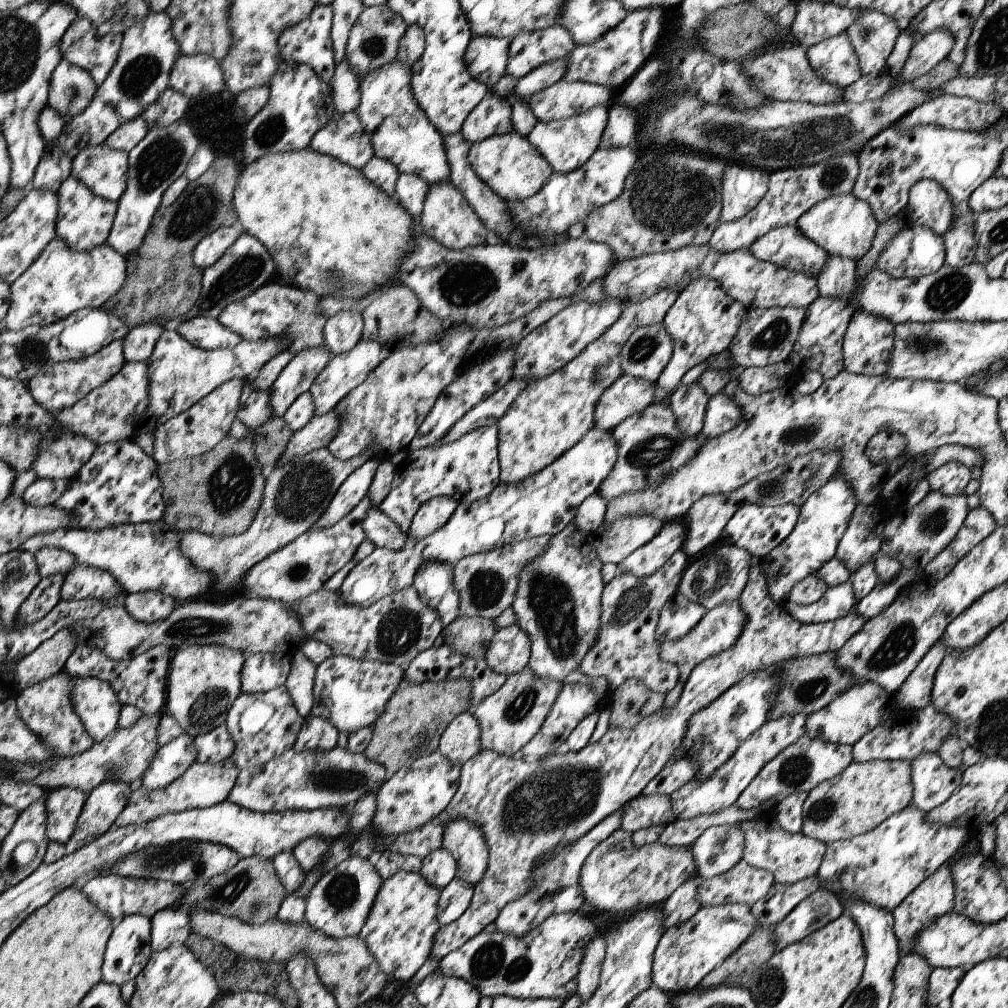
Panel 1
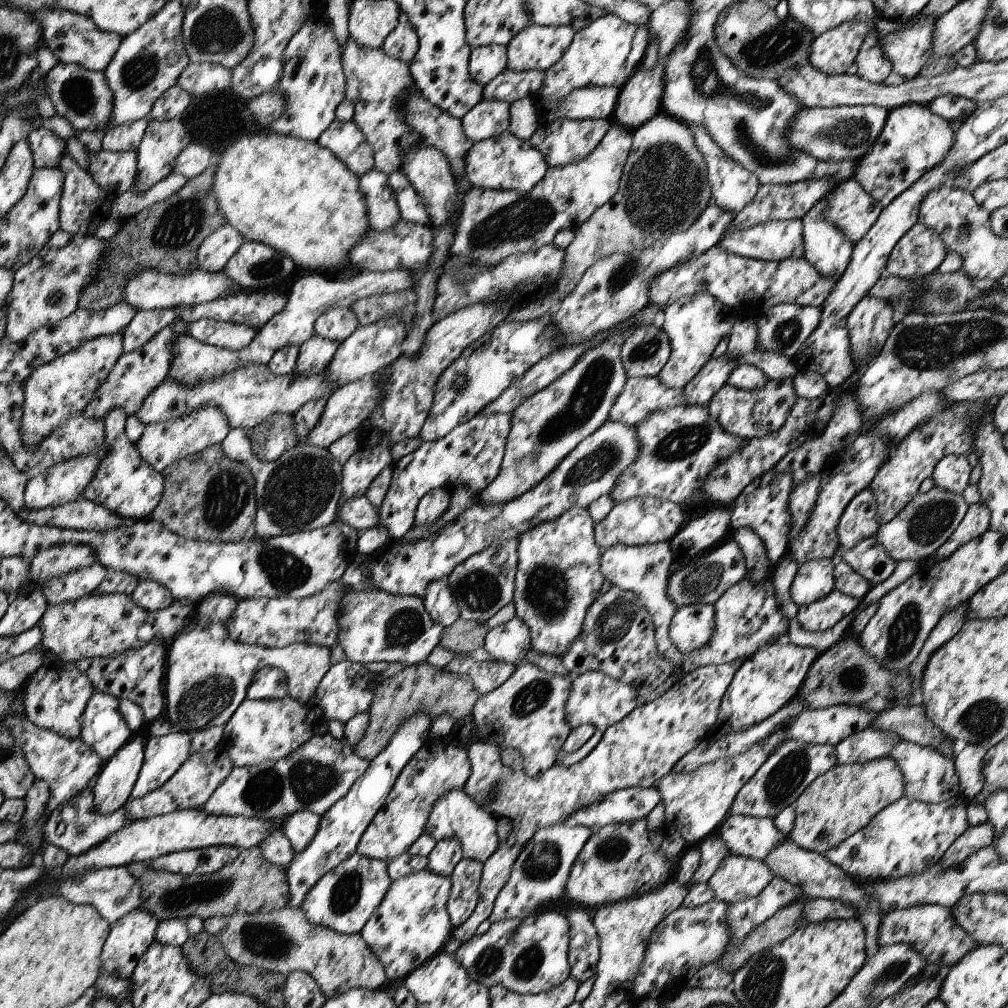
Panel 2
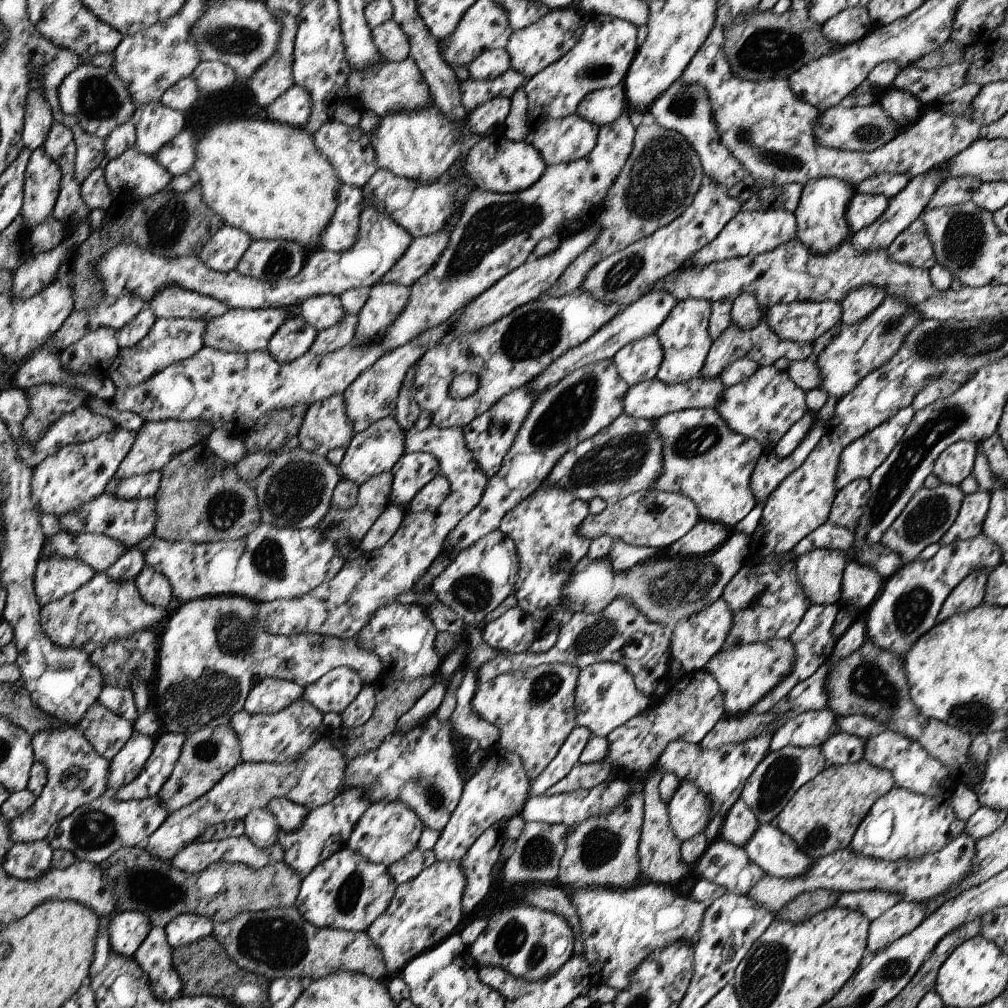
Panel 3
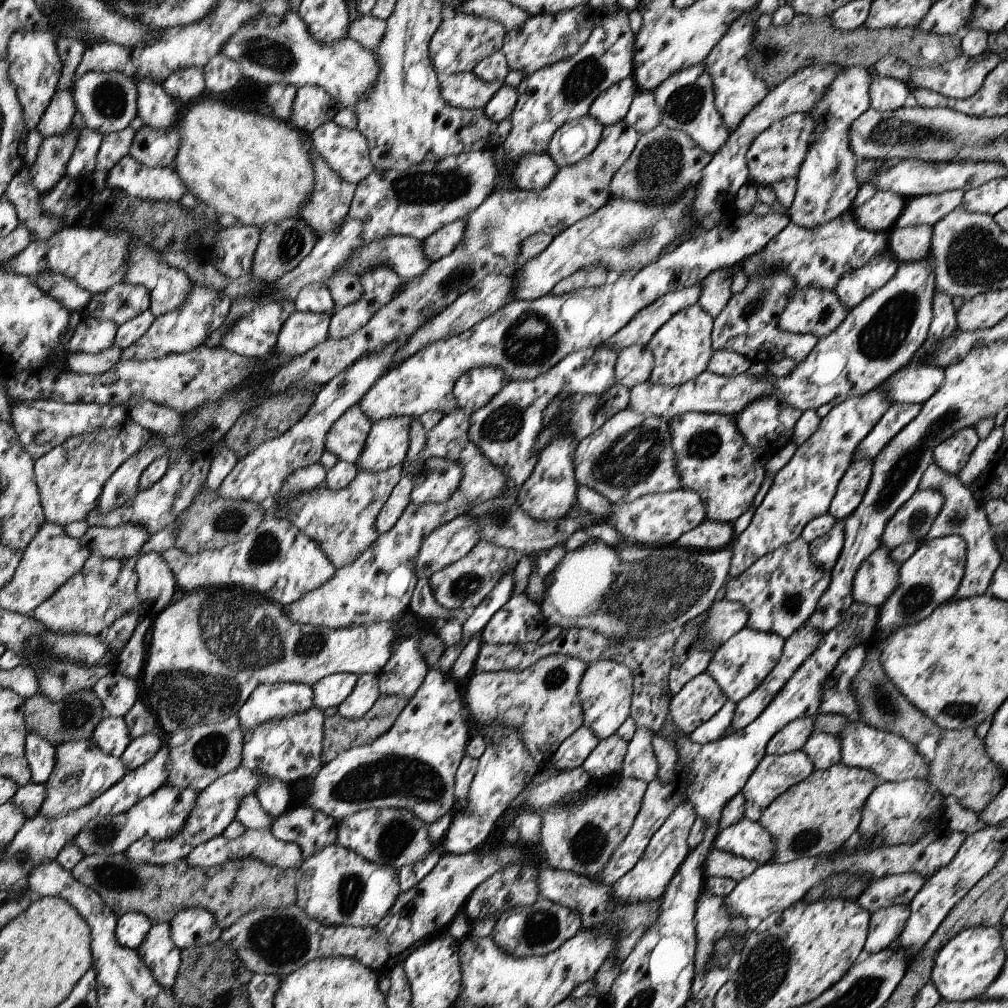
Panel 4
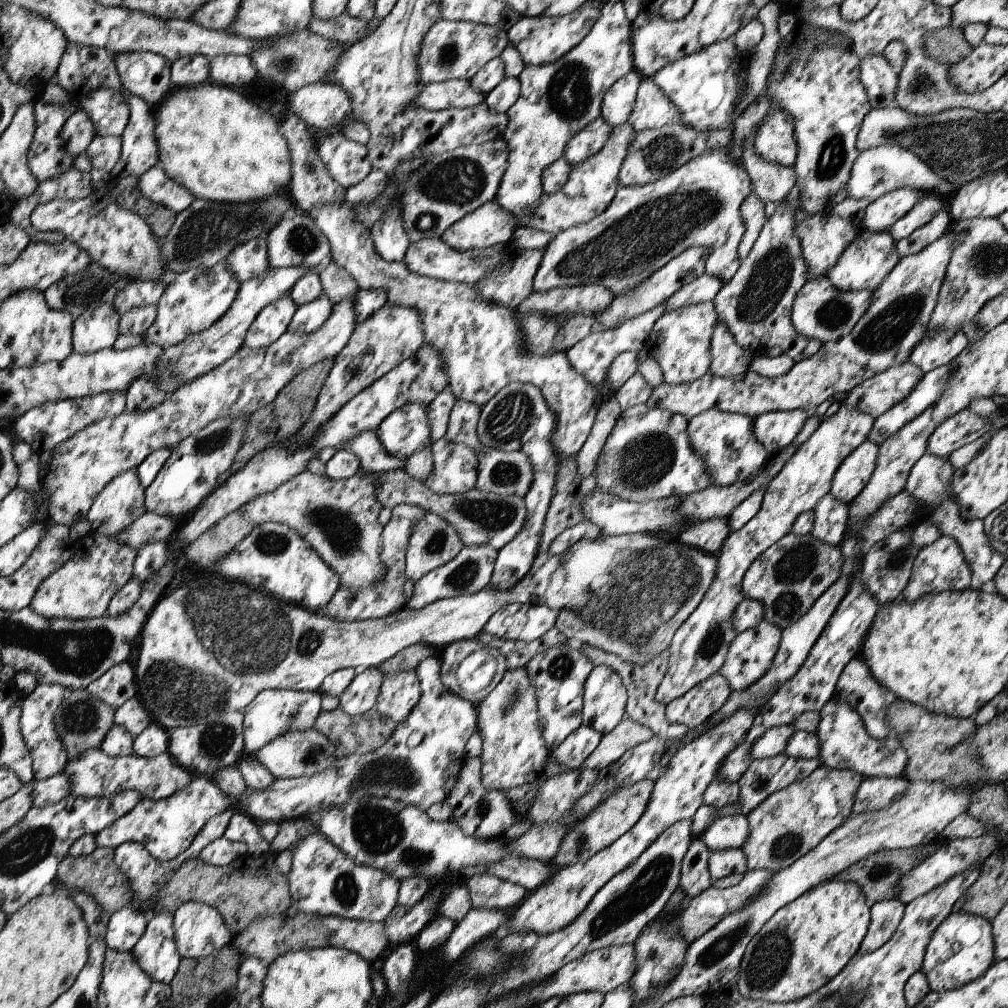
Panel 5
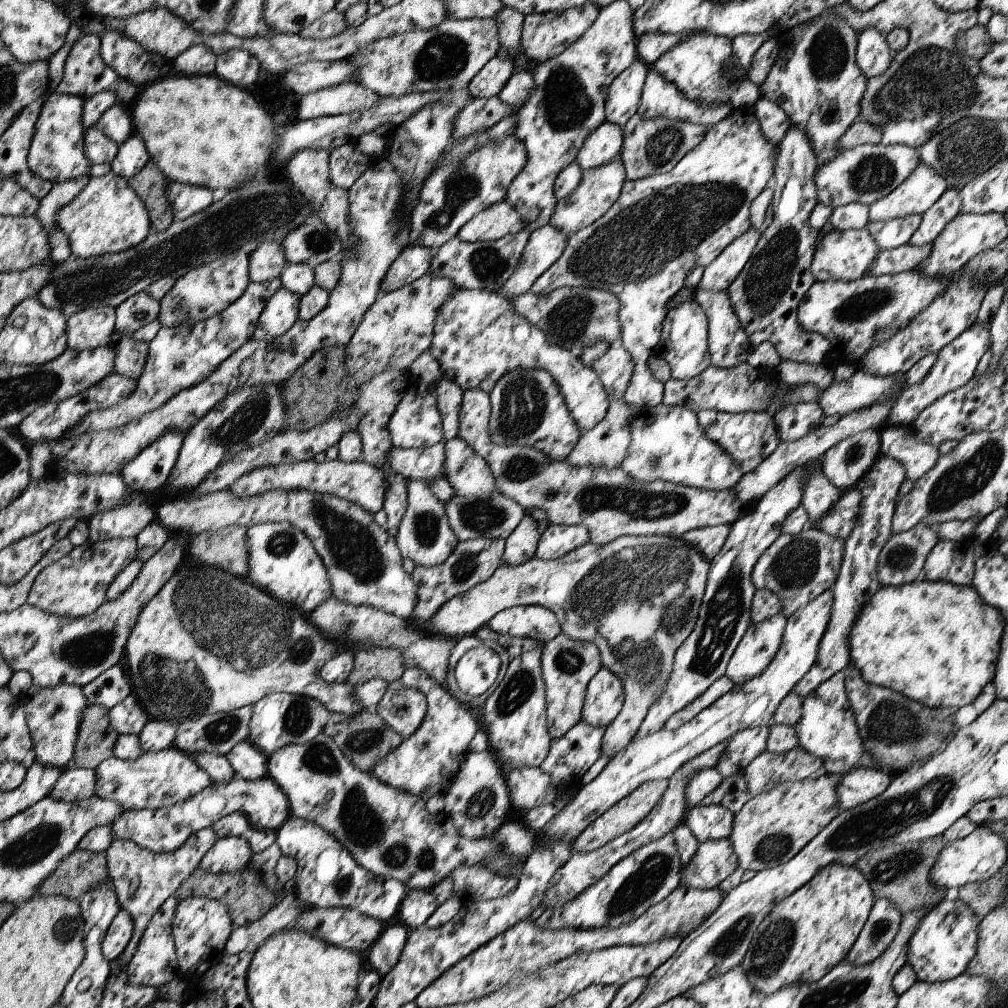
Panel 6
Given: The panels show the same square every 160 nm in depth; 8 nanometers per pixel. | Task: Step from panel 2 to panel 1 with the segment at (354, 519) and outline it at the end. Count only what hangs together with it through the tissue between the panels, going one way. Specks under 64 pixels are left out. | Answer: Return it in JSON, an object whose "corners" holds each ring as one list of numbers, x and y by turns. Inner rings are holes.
{"corners":[[378,506,369,509,363,526,367,540,372,541,376,547,401,551,409,539,409,535,399,527,399,524,388,518]]}

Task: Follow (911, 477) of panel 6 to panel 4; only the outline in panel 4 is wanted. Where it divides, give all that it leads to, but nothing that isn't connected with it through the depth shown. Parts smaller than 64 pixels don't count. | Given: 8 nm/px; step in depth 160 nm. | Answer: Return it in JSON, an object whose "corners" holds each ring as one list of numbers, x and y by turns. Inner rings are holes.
{"corners":[[935,462,926,469,918,489,940,491,945,498,944,506,933,522,927,538,932,540,957,534,964,538,967,544,965,573,954,599,962,600,984,595,990,586,994,571,1003,561,1001,554,997,552,997,544,987,519,985,507,977,504,971,490,964,486,956,475,944,472]]}

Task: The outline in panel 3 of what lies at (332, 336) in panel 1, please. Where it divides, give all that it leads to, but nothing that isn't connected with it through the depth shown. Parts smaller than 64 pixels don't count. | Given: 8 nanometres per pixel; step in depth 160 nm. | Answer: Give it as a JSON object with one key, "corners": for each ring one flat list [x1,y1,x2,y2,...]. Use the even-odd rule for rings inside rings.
{"corners":[[316,295,303,300,300,306,300,316,318,332,338,324,346,314,336,295]]}

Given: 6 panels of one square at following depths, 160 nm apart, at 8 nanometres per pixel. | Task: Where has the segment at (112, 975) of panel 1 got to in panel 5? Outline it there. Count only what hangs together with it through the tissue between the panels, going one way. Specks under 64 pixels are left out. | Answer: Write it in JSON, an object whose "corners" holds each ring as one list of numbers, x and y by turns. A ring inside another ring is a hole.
{"corners":[[128,905,111,914,104,936,107,946,117,951,132,951,147,930,148,917,140,909]]}

